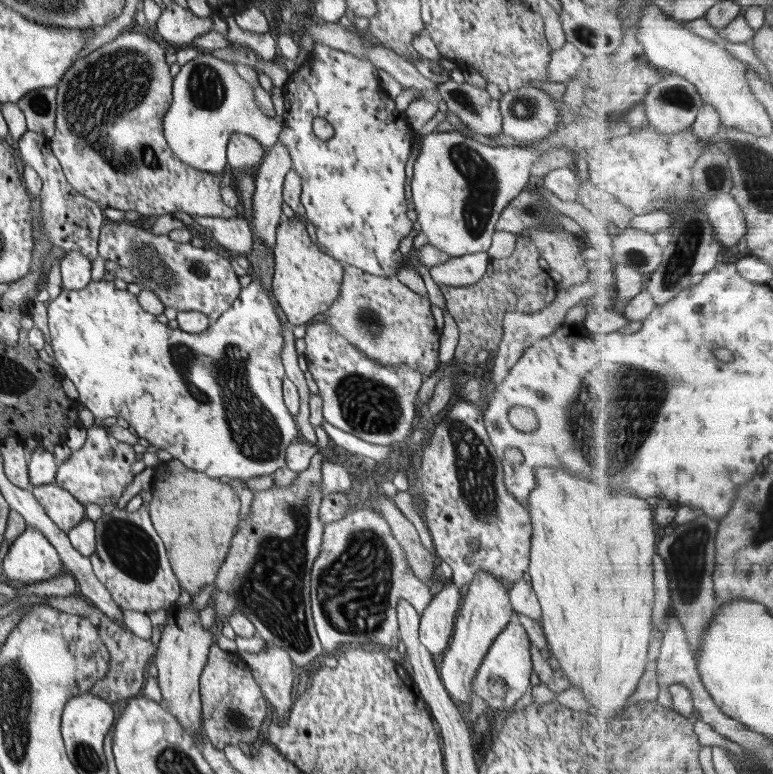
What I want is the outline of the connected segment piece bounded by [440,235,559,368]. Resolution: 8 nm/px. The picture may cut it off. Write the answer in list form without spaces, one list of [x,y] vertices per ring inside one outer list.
[[[517,235],[514,252],[508,258],[491,258],[487,271],[471,286],[450,287],[440,285],[443,296],[450,294],[451,300],[444,300],[446,309],[455,316],[459,328],[459,342],[454,348],[454,361],[467,364],[472,368],[476,364],[476,355],[481,351],[498,349],[502,341],[502,320],[506,312],[532,314],[552,305],[557,295],[557,278],[540,267],[539,252],[528,236]]]

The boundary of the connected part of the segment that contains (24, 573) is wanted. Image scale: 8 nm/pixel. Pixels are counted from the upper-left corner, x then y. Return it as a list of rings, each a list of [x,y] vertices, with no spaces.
[[[27,526],[10,545],[2,570],[10,582],[34,584],[60,576],[65,566],[57,548],[37,528]]]

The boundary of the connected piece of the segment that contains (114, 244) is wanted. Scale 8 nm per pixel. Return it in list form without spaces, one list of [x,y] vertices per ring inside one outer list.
[[[107,220],[99,234],[98,252],[100,257],[116,261],[144,279],[144,287],[154,291],[164,306],[204,313],[210,322],[220,318],[243,289],[230,261],[222,255],[212,249],[194,247],[190,242],[177,243],[168,235],[156,236],[134,222]]]

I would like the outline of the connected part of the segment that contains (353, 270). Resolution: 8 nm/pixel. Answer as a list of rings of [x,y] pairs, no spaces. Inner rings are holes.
[[[344,265],[343,281],[338,298],[327,307],[324,322],[334,332],[362,352],[370,361],[380,366],[410,366],[419,370],[424,378],[429,377],[439,366],[441,330],[437,330],[435,319],[430,311],[431,301],[422,294],[415,293],[410,286],[403,285],[398,277],[375,277],[374,274],[360,270],[357,266]]]

